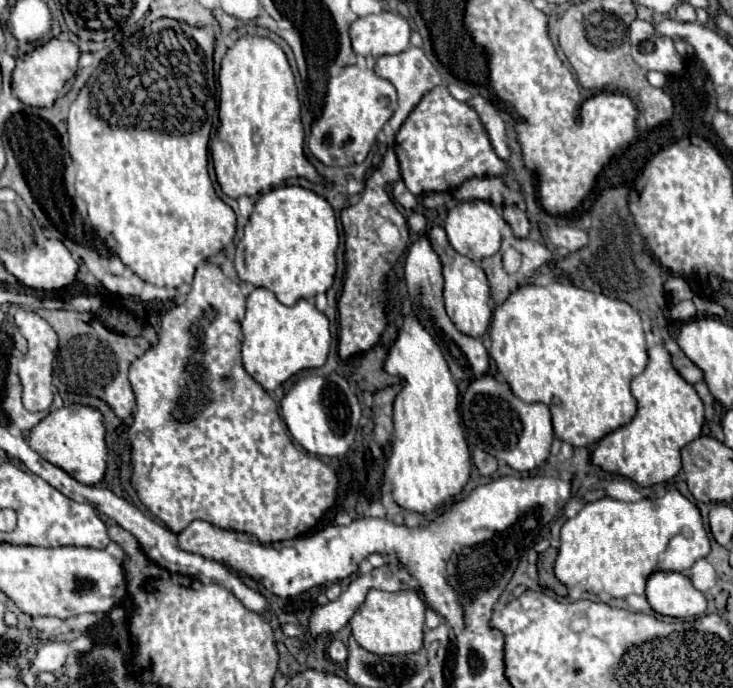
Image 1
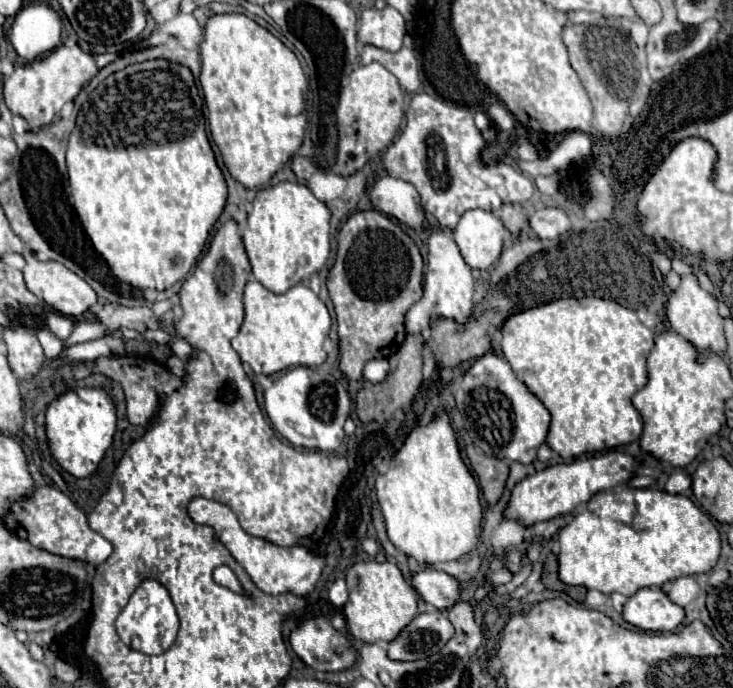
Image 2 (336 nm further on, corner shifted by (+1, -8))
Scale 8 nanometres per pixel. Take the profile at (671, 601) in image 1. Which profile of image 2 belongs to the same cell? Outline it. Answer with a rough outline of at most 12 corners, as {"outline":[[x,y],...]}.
{"outline":[[643,588],[623,620],[647,632],[673,632],[685,618],[661,588]]}

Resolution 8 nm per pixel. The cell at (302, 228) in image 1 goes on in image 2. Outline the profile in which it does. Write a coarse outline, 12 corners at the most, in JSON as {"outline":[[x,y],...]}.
{"outline":[[299,182],[257,192],[243,242],[283,294],[329,258],[329,208]]}

